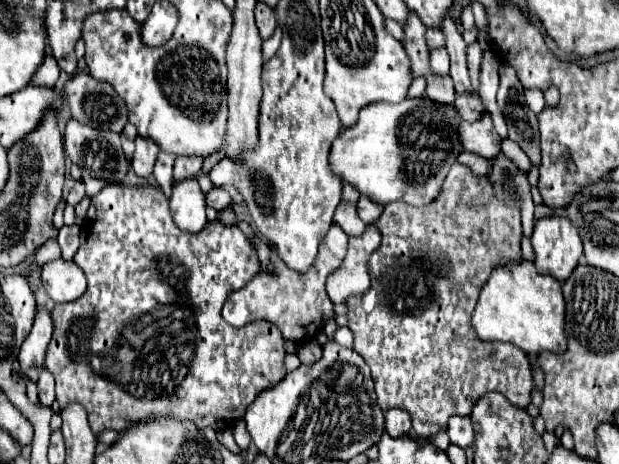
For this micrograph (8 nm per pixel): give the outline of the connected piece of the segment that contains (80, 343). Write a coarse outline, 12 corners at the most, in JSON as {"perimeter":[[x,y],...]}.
{"perimeter":[[106,184],[44,368],[94,434],[244,418],[284,340],[234,328],[236,226]]}

